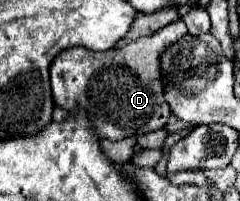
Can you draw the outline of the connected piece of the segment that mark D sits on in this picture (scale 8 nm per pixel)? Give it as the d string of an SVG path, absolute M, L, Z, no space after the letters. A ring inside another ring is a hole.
M180 20L168 24L154 36L140 38L122 48L92 52L88 48L68 48L50 64L50 82L56 106L66 112L84 112L100 138L122 140L164 128L170 108L164 102L160 84L160 52L186 34Z

